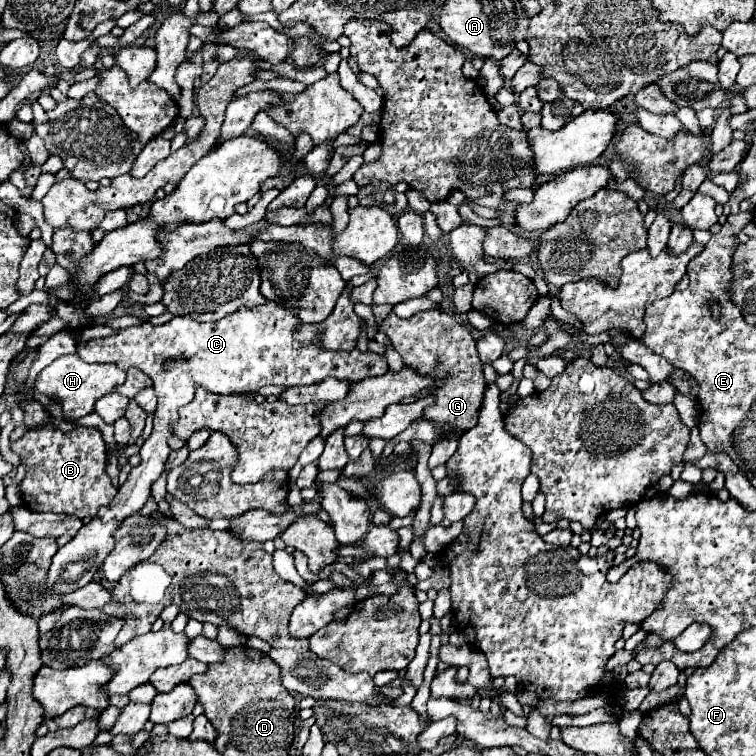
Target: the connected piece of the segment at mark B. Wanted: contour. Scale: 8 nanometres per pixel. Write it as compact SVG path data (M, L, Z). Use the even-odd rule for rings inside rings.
M44 423L14 441L12 451L22 457L26 467L20 493L24 507L30 511L66 513L84 519L94 517L100 507L110 505L116 497L116 487L106 473L108 449L102 433L94 427L76 427L70 433L62 433L52 423Z

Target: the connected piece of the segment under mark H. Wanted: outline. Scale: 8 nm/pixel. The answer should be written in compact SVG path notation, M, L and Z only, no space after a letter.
M76 353L62 355L56 361L52 361L46 369L40 371L34 383L34 391L48 395L54 399L66 419L80 419L94 411L94 401L106 393L112 393L116 385L120 385L126 379L126 371L118 369L114 363L84 363Z

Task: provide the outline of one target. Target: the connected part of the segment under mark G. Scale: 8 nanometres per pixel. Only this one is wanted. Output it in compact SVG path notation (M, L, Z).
M440 309L420 311L410 319L400 319L390 313L382 321L382 331L388 335L394 349L402 355L404 363L410 369L416 369L416 373L430 375L434 381L440 381L438 387L430 389L434 395L434 405L424 409L424 419L436 423L438 427L444 427L446 435L460 435L472 429L478 423L478 411L488 387L472 331L460 319L456 319L454 313Z

